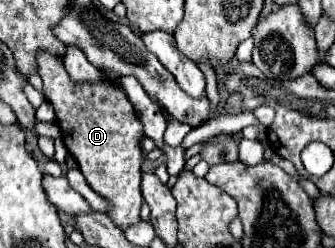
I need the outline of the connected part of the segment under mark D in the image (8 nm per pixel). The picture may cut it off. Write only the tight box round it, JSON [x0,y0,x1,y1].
[37,50,145,230]

